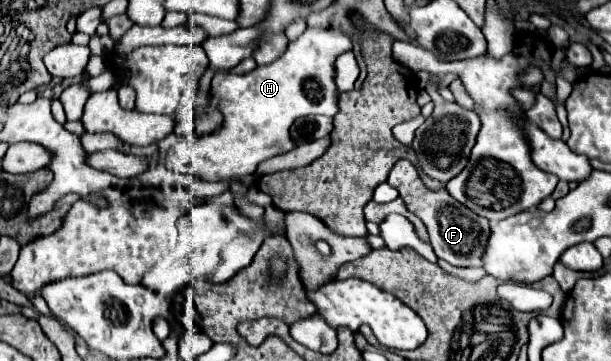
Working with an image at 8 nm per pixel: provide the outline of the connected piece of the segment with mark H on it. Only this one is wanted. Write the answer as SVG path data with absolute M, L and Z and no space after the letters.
M306 28L298 40L288 44L276 62L258 66L248 74L224 74L222 80L212 80L210 94L212 100L218 96L218 108L224 116L220 128L174 144L164 166L178 174L218 182L252 174L260 162L292 150L294 142L288 130L296 118L310 114L334 116L338 112L332 64L338 54L348 50L352 50L352 40L346 34Z

